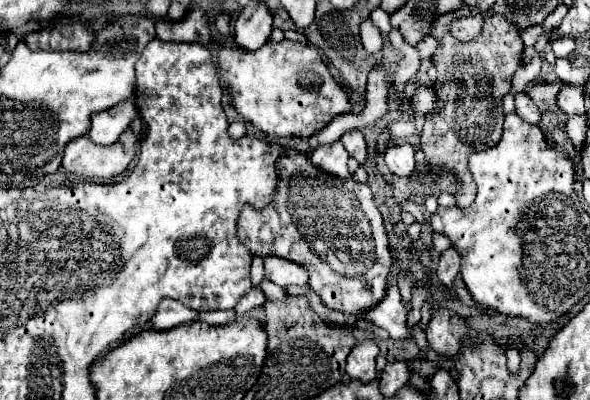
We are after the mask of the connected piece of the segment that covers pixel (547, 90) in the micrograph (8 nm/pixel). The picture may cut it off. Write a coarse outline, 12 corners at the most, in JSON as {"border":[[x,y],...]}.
{"border":[[541,83],[531,89],[537,107],[558,113],[558,125],[564,128],[568,117],[557,106],[557,93],[567,83]]}

